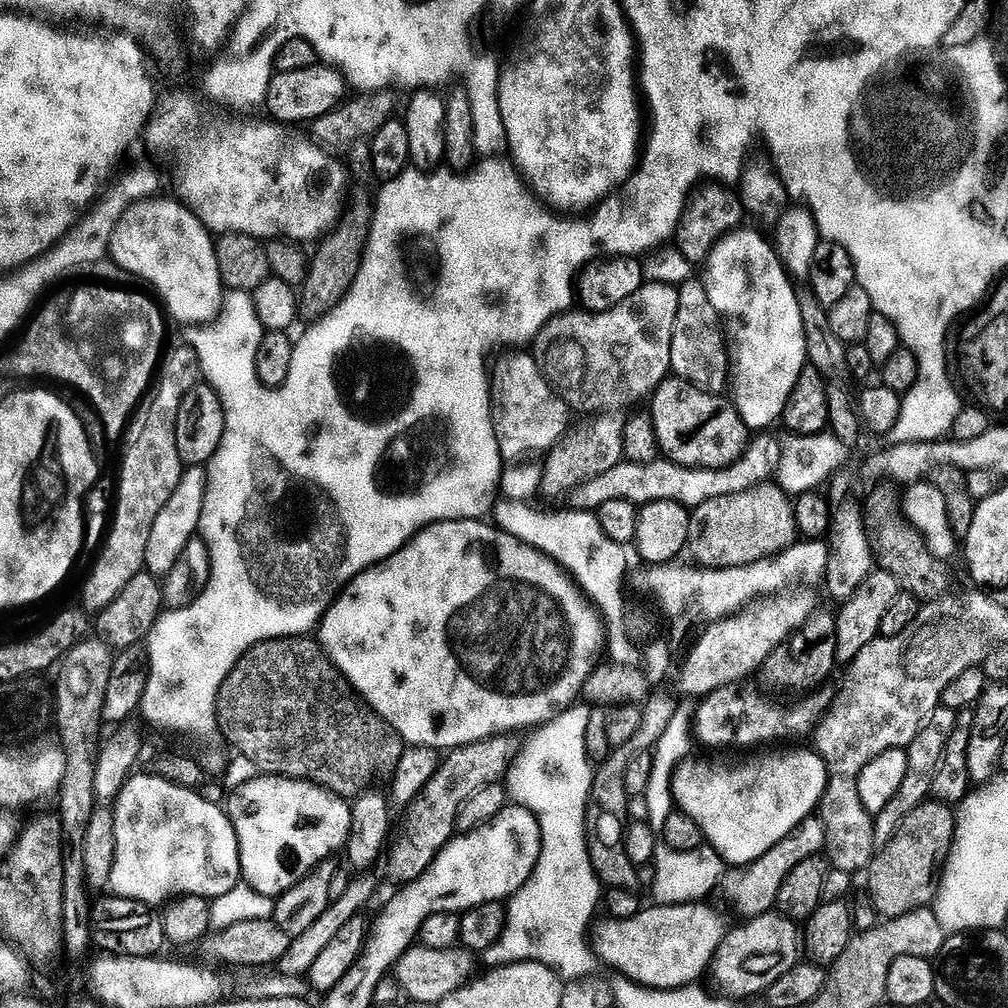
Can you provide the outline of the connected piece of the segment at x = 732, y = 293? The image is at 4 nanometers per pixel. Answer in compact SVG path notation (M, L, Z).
M732 230L727 235L721 237L719 241L712 247L712 252L709 253L702 281L707 290L710 302L713 303L714 310L726 321L726 336L730 341L730 396L734 401L737 410L742 414L742 418L746 422L746 426L750 430L762 428L758 430L768 430L772 423L779 421L784 415L784 407L790 398L790 390L794 388L794 382L798 380L798 374L802 372L805 364L809 363L808 347L806 346L806 334L802 326L802 310L800 309L800 298L798 295L797 285L794 283L792 276L784 267L783 261L777 256L777 251L771 243L768 244L756 232L742 232L744 230Z

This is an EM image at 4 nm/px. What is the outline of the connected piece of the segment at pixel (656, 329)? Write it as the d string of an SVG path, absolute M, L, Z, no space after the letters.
M645 282L634 294L605 312L569 310L553 316L538 333L530 352L552 391L577 413L598 414L630 404L655 389L658 381L669 379L671 366L671 336L678 309L678 292L671 284Z

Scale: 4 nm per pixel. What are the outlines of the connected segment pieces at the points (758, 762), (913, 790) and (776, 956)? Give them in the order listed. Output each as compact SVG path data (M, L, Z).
M809 750L809 752L760 752L757 756L748 756L745 760L740 760L737 764L731 764L728 760L692 760L685 758L676 765L676 773L672 775L672 799L675 807L684 812L704 831L704 839L709 845L715 847L716 851L724 857L725 861L732 866L743 866L753 864L762 854L766 854L775 844L787 840L789 836L797 831L796 827L807 818L808 815L815 813L820 806L820 800L824 796L824 790L828 785L828 768L824 765L824 759L819 752Z
M940 705L931 712L931 716L924 724L924 728L915 736L914 742L908 745L908 770L906 770L902 786L900 786L898 793L894 794L894 798L874 818L876 821L875 842L877 847L881 848L887 845L901 821L918 805L925 803L925 800L931 795L933 776L941 764L942 753L954 732L954 726L957 725L958 720L959 713L956 710Z
M775 911L754 916L740 922L736 929L725 931L724 940L718 946L710 965L710 976L725 992L725 997L740 1000L743 996L756 996L767 991L769 985L796 967L802 956L802 936L797 925L787 916Z

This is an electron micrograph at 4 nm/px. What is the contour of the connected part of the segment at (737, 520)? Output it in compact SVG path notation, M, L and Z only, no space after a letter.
M765 482L754 485L753 488L742 490L741 493L726 494L710 498L701 505L693 507L690 515L692 525L688 535L688 548L699 565L707 569L744 567L750 563L771 561L797 543L798 531L793 508L793 497L776 482Z

